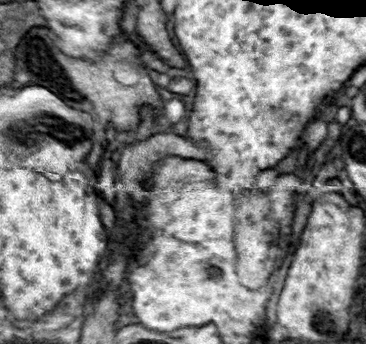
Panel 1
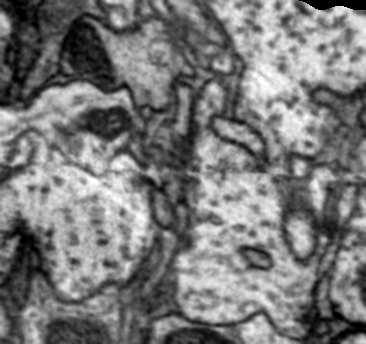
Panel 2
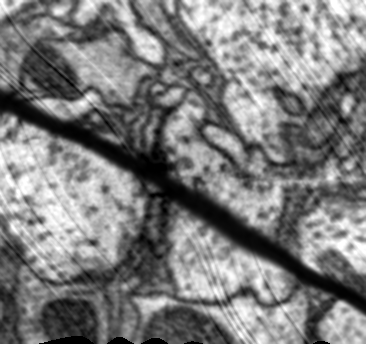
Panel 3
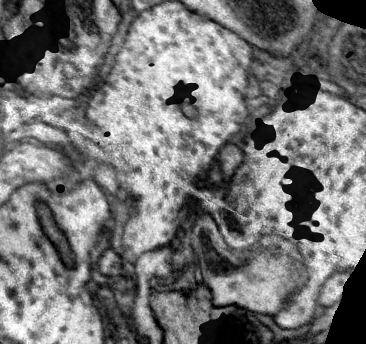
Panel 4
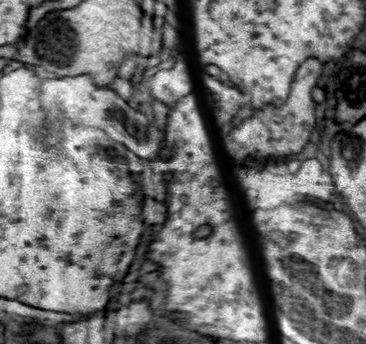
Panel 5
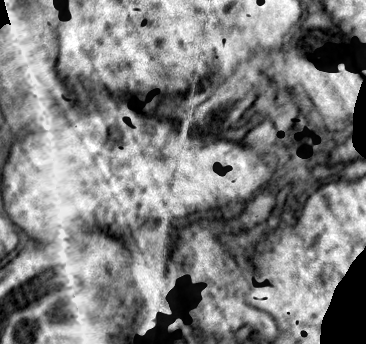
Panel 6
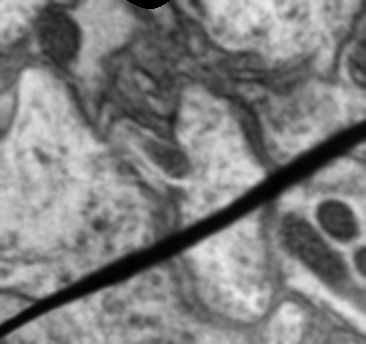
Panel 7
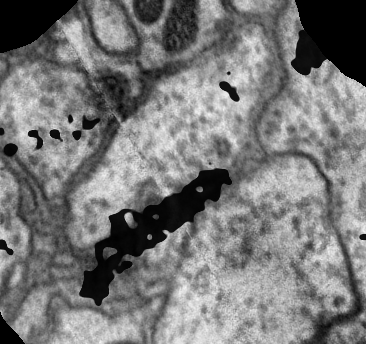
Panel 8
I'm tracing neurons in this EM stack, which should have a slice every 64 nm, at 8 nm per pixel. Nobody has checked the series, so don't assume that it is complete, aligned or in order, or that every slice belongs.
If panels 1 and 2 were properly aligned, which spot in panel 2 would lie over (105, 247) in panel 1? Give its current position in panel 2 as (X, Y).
(154, 234)

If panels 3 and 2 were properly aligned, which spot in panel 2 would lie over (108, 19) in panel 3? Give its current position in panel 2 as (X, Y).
(139, 0)

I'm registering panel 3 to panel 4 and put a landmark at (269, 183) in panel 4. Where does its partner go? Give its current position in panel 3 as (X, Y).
(104, 178)

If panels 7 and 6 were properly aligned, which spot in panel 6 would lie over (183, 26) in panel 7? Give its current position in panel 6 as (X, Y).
(336, 165)

